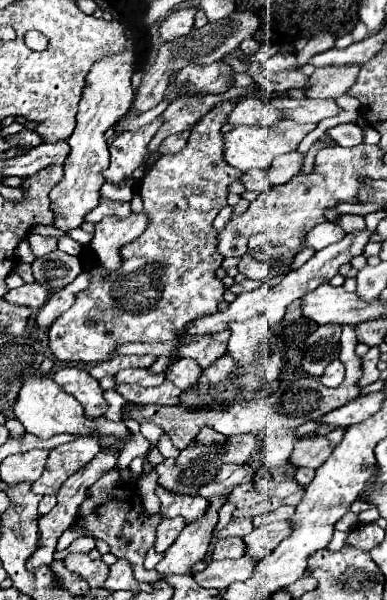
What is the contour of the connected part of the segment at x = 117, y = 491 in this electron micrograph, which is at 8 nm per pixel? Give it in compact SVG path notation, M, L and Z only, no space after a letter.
M115 468L109 470L109 474L103 474L101 480L97 480L89 488L87 498L81 504L75 522L87 528L87 536L105 540L117 558L129 560L133 564L133 572L137 580L153 584L161 578L161 574L155 570L145 570L143 560L151 544L155 544L155 528L161 520L161 514L147 516L145 510L141 510L141 498L137 496L137 492L131 486L117 486L117 480L119 480L119 474Z

